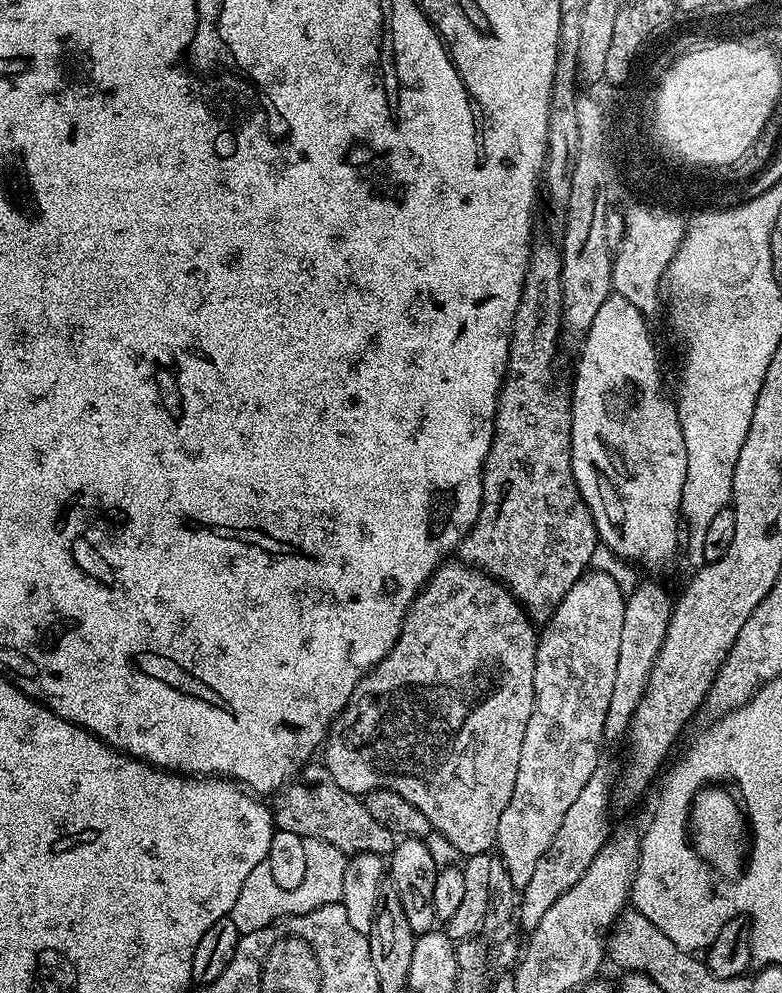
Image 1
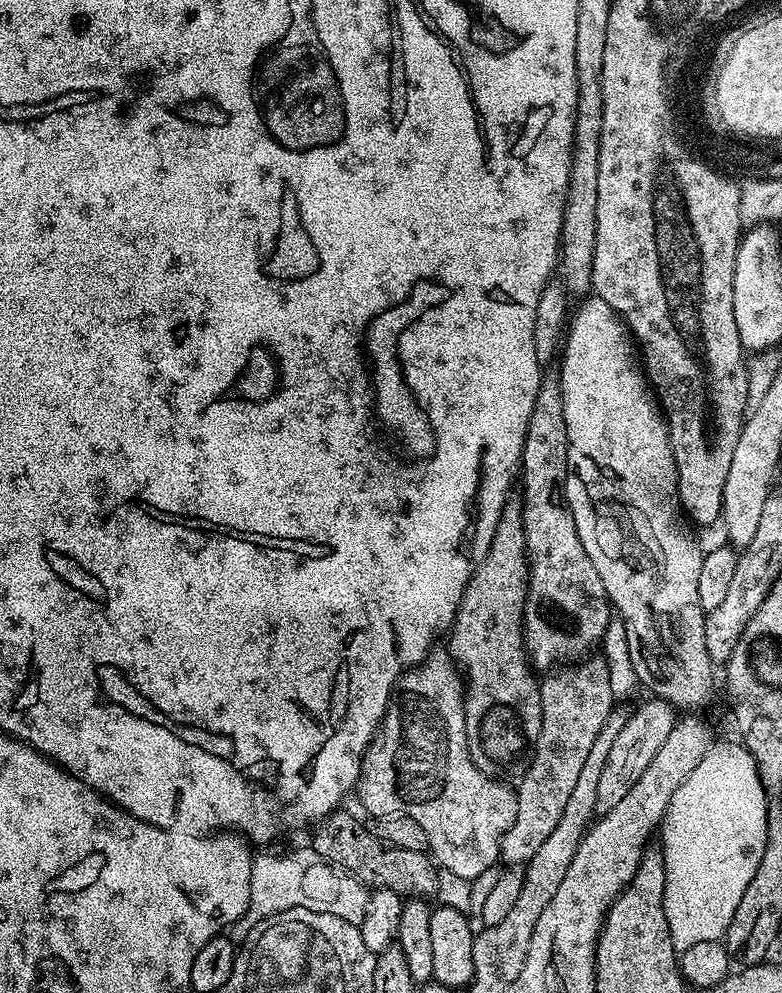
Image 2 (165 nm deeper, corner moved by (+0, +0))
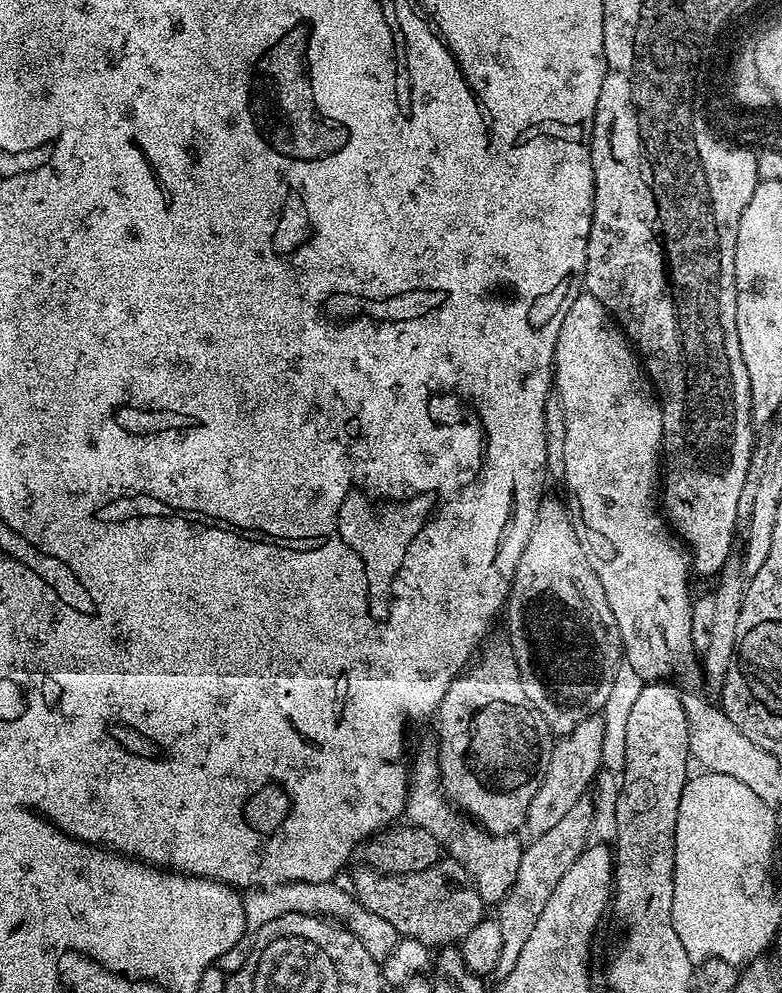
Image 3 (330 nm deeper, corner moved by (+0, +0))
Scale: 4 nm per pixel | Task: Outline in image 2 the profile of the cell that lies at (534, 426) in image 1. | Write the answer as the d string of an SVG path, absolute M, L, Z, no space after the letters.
M509 502L502 510L502 518L498 522L498 530L492 539L492 545L483 560L475 565L474 571L468 577L468 585L462 594L462 602L456 611L456 619L450 629L449 644L446 645L447 652L451 656L452 661L456 663L460 669L463 679L466 681L464 689L464 717L466 718L466 738L468 739L468 753L472 755L472 761L476 763L476 767L482 769L483 772L489 774L504 774L500 772L512 772L523 769L528 761L532 759L536 743L538 742L538 734L542 730L542 698L540 697L540 680L534 671L527 652L524 650L524 603L526 602L526 594L528 593L528 551L526 550L526 538L524 537L524 517L522 508L519 503Z

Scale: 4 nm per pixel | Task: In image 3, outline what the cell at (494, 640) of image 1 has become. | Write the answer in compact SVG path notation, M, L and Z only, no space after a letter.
M424 736L421 738L420 745L417 746L416 753L414 753L412 756L412 768L410 764L410 771L407 773L407 775L408 775L408 801L406 801L404 804L404 811L406 813L407 819L411 821L411 823L415 824L417 828L425 828L425 830L427 830L428 833L431 834L432 837L435 838L435 840L446 849L447 855L449 852L449 854L452 855L453 858L457 860L457 862L455 861L455 863L459 865L459 867L462 869L462 872L463 872L462 867L464 867L465 873L463 872L463 875L465 877L472 876L472 877L468 877L470 878L472 889L476 891L476 893L478 894L478 898L482 898L482 902L485 904L485 906L499 905L500 901L503 900L505 894L508 893L508 891L510 890L510 886L514 886L514 878L518 878L518 866L522 862L522 854L524 853L525 850L525 845L523 843L520 844L519 839L521 837L516 834L513 834L511 836L493 836L492 833L484 831L484 829L481 828L479 824L473 822L471 819L463 818L461 816L461 813L457 811L455 807L453 807L448 797L444 795L444 789L441 788L440 786L440 754L438 751L437 741L433 739L433 737L432 740L428 736Z

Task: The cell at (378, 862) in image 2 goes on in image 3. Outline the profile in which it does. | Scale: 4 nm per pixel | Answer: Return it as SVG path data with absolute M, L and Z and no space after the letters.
M438 863L430 870L414 874L386 876L373 868L360 866L352 876L351 887L360 904L370 910L370 914L386 918L386 922L390 922L401 937L422 942L429 950L439 950L445 946L459 945L486 916L486 906L472 889L471 883L461 879L455 867L444 867L443 863Z

